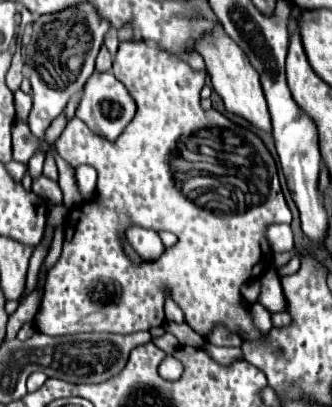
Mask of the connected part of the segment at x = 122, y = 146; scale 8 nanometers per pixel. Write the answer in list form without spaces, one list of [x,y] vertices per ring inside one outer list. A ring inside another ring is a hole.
[[[143,41],[121,43],[121,45],[119,45],[119,51],[117,51],[117,55],[115,55],[115,61],[113,61],[113,75],[129,89],[131,97],[133,97],[135,103],[137,103],[137,113],[135,113],[133,121],[125,127],[125,131],[119,135],[119,139],[113,141],[113,143],[109,143],[107,139],[103,139],[103,137],[99,137],[97,133],[93,133],[79,117],[73,117],[73,119],[67,123],[67,127],[65,127],[65,131],[61,133],[61,137],[57,139],[57,143],[55,143],[57,153],[59,153],[73,169],[77,169],[79,165],[91,165],[91,167],[95,167],[97,173],[99,173],[99,181],[97,181],[97,191],[95,191],[93,201],[81,203],[79,207],[75,207],[75,209],[69,211],[69,217],[67,217],[67,221],[65,221],[65,243],[63,243],[63,253],[61,253],[61,259],[55,263],[55,267],[49,271],[49,277],[47,277],[47,283],[45,283],[45,293],[43,293],[43,299],[41,299],[41,309],[39,309],[37,317],[35,317],[37,329],[39,329],[41,333],[45,333],[45,335],[75,335],[75,333],[87,332],[135,333],[137,331],[147,331],[147,329],[157,327],[157,325],[163,323],[163,303],[165,303],[165,295],[163,295],[163,289],[161,289],[161,287],[163,287],[163,285],[169,285],[169,287],[171,287],[171,297],[173,297],[173,301],[181,307],[181,311],[185,313],[187,325],[189,325],[193,331],[197,331],[199,335],[211,333],[211,331],[215,329],[215,325],[223,325],[223,327],[227,325],[227,329],[229,329],[231,333],[239,335],[243,341],[263,341],[265,333],[259,331],[259,329],[255,327],[253,317],[251,317],[251,307],[245,303],[245,299],[243,299],[243,295],[241,295],[241,287],[253,277],[253,267],[255,267],[259,261],[263,261],[263,265],[265,265],[265,263],[269,263],[269,259],[271,259],[271,247],[269,247],[267,235],[265,235],[265,233],[267,233],[267,227],[273,225],[273,223],[291,223],[291,211],[289,211],[289,207],[287,207],[287,203],[285,203],[285,197],[283,197],[283,193],[281,193],[281,185],[279,185],[279,179],[277,179],[277,167],[275,167],[273,157],[269,155],[269,151],[265,149],[263,141],[261,141],[255,133],[251,133],[251,131],[247,131],[247,129],[243,129],[243,127],[237,127],[235,123],[229,123],[221,113],[217,113],[217,111],[213,111],[213,109],[211,109],[211,111],[205,111],[205,109],[201,107],[201,103],[199,103],[199,91],[201,91],[201,87],[203,87],[205,75],[203,75],[203,73],[195,73],[181,57],[163,53],[163,51],[159,51],[159,49],[155,49],[155,47],[147,47],[147,43],[143,43]],[[209,127],[217,127],[219,133],[223,131],[223,137],[221,137],[221,139],[223,139],[223,167],[205,167],[205,171],[211,173],[211,175],[203,175],[203,177],[209,177],[209,179],[207,179],[209,185],[207,185],[207,187],[197,187],[197,189],[185,191],[185,185],[181,183],[181,177],[177,177],[177,173],[171,169],[171,155],[177,151],[177,143],[179,143],[179,139],[181,139],[183,135],[189,137],[189,135],[193,135],[195,131],[199,131],[199,129],[209,129]],[[133,225],[145,227],[145,229],[157,229],[157,231],[161,231],[161,229],[171,231],[171,233],[177,235],[177,243],[175,243],[173,247],[165,249],[163,255],[161,255],[159,259],[155,259],[155,261],[141,261],[141,263],[135,265],[135,263],[127,257],[127,253],[125,253],[125,249],[123,249],[123,235],[125,235],[125,231],[127,231],[129,227],[133,227]]]

